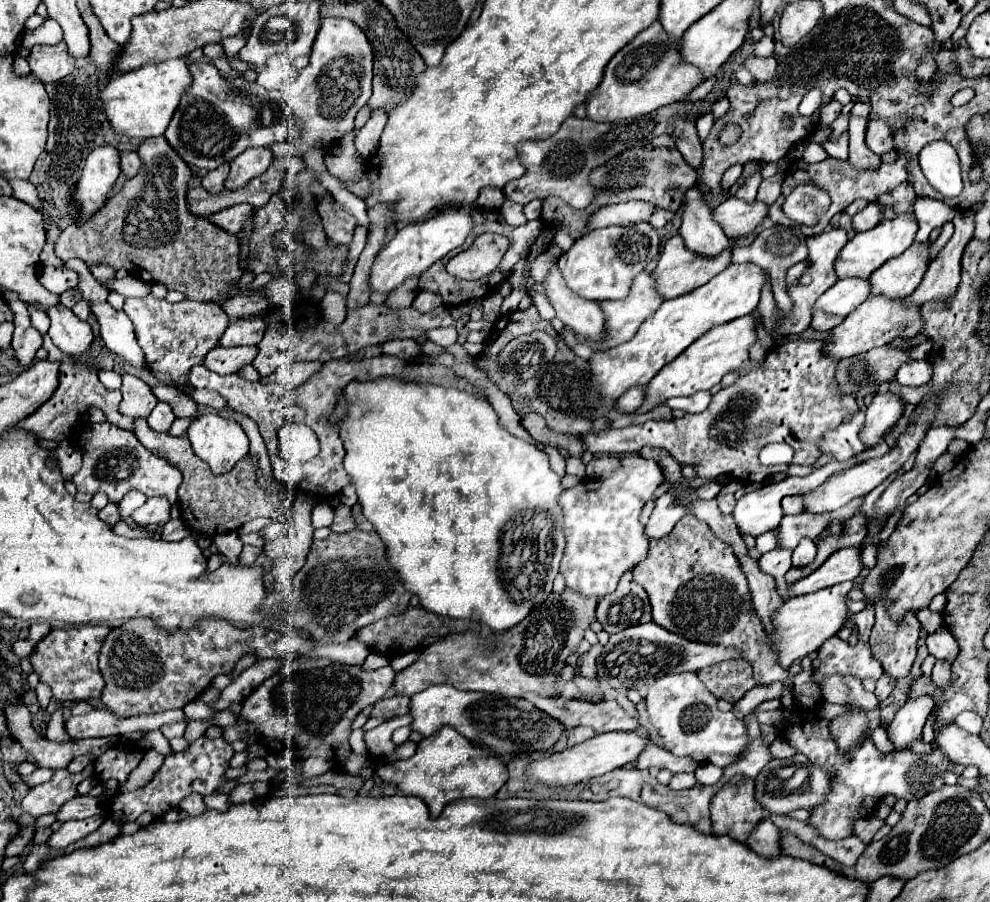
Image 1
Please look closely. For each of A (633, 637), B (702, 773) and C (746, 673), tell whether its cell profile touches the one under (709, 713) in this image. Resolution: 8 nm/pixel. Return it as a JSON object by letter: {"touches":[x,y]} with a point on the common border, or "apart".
{"A":{"touches":[669,674]},"B":{"touches":[712,764]},"C":{"touches":[706,686]}}

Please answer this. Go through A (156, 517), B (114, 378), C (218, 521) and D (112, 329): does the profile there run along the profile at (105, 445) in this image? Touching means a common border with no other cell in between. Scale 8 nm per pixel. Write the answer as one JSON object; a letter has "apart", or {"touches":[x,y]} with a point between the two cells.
{"A":{"touches":[161,497]},"B":"apart","C":{"touches":[162,458]},"D":"apart"}

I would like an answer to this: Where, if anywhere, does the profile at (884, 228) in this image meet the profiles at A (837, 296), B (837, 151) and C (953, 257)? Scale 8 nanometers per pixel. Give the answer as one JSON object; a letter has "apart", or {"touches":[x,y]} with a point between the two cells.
{"A":{"touches":[853,277]},"B":"apart","C":"apart"}

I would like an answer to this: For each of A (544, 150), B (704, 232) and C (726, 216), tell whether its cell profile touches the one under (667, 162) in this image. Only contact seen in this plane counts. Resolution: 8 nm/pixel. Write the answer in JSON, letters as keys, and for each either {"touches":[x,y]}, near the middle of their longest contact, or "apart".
{"A":{"touches":[591,182]},"B":{"touches":[685,194]},"C":"apart"}

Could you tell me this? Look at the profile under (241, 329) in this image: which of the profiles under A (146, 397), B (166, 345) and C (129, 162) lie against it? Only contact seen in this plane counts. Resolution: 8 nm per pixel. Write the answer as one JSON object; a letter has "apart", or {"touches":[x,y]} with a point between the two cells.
{"A":"apart","B":{"touches":[222,334]},"C":"apart"}

